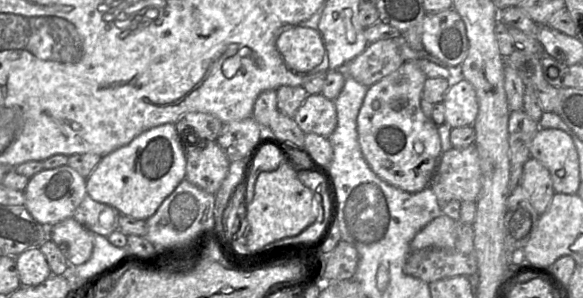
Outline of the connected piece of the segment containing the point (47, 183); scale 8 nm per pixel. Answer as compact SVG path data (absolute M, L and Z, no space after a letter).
M67 165L54 169L43 169L29 178L24 190L24 206L36 221L49 229L73 216L74 211L88 195L86 179Z

